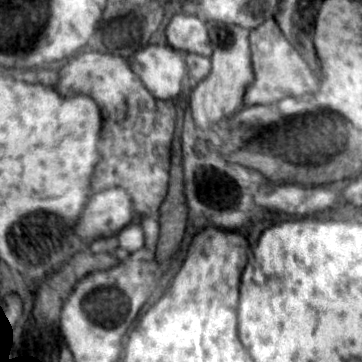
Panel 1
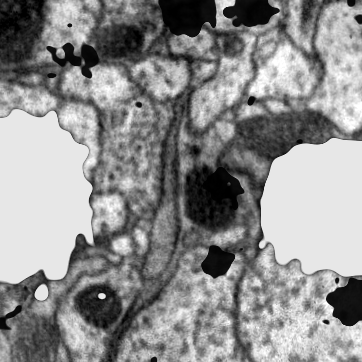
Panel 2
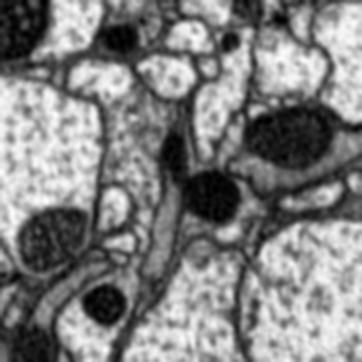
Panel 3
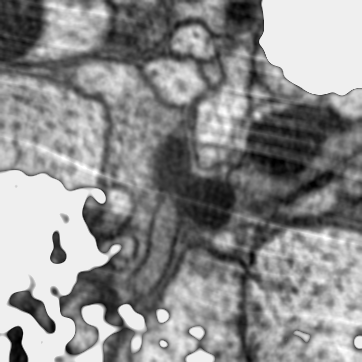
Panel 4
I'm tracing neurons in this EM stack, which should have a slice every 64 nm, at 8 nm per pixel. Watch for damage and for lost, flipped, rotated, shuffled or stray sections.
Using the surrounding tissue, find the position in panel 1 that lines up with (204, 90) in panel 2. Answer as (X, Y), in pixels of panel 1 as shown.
(202, 92)

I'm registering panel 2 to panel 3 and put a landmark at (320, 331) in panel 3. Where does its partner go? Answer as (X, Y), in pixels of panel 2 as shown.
(314, 332)

